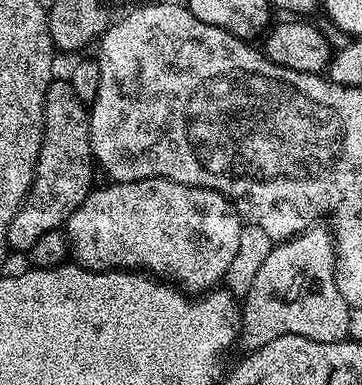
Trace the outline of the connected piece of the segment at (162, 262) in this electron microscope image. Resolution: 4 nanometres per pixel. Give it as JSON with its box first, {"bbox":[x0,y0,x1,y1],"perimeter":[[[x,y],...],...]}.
{"bbox":[65,178,244,296],"perimeter":[[[168,178],[106,185],[92,189],[65,223],[70,257],[84,270],[146,272],[178,284],[191,296],[224,281],[244,228],[226,196]]]}

